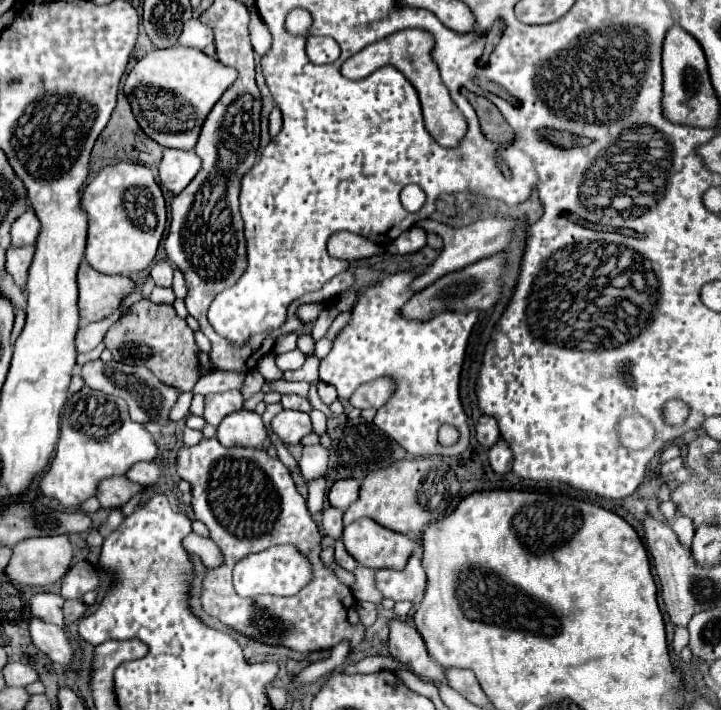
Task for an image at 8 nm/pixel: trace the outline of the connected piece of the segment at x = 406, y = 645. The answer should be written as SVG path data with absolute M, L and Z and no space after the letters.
M389 620L389 650L395 660L407 664L409 670L423 680L445 682L443 668L427 654L423 638L411 624L403 620Z

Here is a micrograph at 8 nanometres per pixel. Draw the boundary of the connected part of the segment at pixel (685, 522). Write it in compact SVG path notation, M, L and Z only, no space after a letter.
M679 516L675 522L673 522L673 532L677 534L679 542L689 548L691 546L691 540L693 540L693 534L695 534L695 528L693 528L693 522L689 518L683 518Z

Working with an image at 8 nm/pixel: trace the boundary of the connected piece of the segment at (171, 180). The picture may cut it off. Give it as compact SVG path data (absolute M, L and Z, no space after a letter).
M165 148L159 164L159 180L161 184L179 194L201 170L201 158L193 150L175 150Z

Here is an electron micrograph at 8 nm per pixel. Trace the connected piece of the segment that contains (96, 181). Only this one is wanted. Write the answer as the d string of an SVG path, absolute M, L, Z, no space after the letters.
M111 164L105 166L83 190L81 194L81 208L87 214L89 230L87 230L87 250L85 250L85 262L95 268L101 274L123 274L129 276L133 272L141 272L151 266L159 240L165 230L165 200L161 194L159 184L155 182L153 172L147 166L141 164Z

